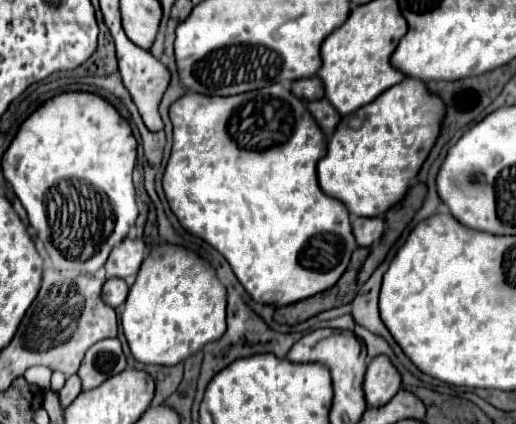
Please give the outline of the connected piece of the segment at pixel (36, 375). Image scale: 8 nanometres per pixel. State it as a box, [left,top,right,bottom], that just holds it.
[24,366,52,390]

